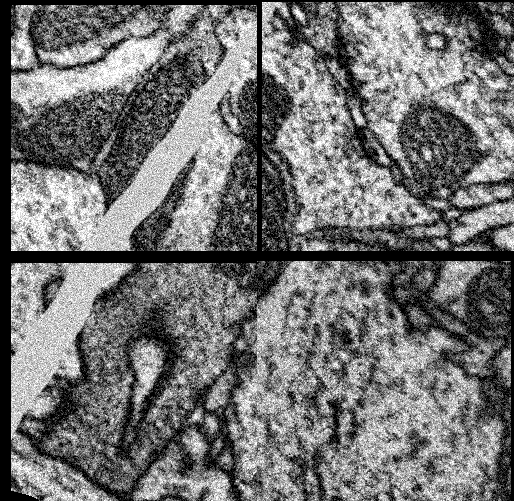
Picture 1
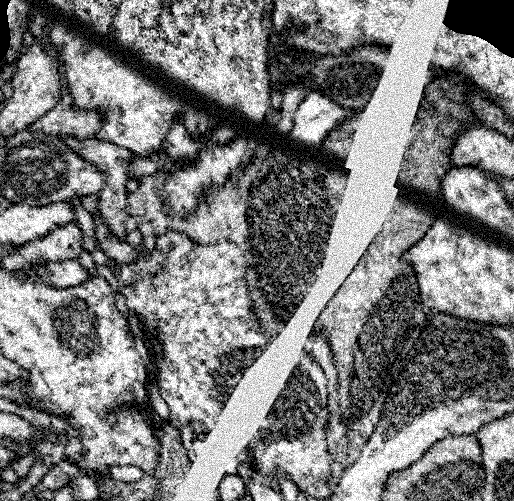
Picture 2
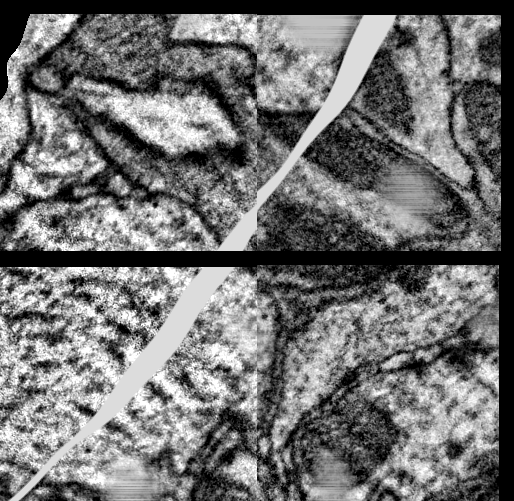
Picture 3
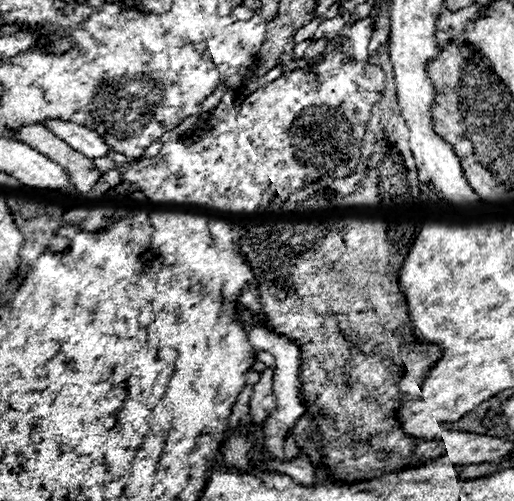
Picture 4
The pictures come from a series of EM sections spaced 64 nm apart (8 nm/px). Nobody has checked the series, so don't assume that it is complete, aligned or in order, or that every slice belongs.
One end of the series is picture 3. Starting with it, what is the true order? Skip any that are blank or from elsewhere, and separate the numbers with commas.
3, 1, 4, 2

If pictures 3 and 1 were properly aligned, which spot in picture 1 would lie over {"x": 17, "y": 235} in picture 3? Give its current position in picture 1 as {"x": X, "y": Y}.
{"x": 257, "y": 500}

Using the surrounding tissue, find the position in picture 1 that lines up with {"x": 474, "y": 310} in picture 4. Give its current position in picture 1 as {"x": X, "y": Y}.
{"x": 38, "y": 243}

